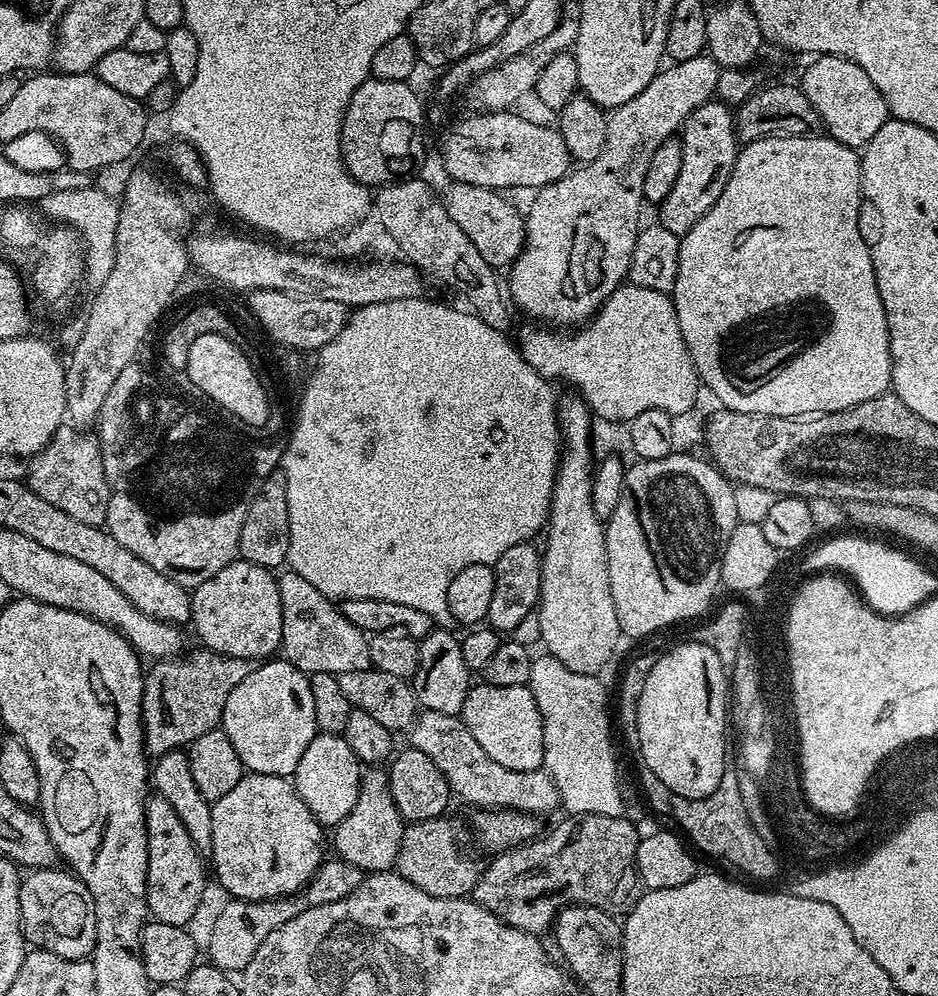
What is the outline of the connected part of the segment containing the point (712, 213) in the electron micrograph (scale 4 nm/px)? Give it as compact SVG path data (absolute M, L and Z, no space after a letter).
M777 134L774 136L764 136L761 140L747 141L736 153L736 165L732 167L726 186L722 194L714 202L714 206L696 223L680 241L680 257L678 258L678 278L676 285L672 287L672 304L676 308L676 321L682 330L682 338L688 347L688 353L692 359L692 364L696 368L696 374L701 381L717 396L719 402L725 408L732 408L736 412L757 412L763 416L807 416L809 414L819 414L821 412L836 412L840 408L849 408L852 404L861 404L863 400L869 400L880 393L889 391L892 379L892 358L888 354L888 323L884 317L884 307L880 291L876 285L876 275L872 265L872 254L869 241L864 241L864 236L860 233L860 200L862 204L862 189L860 186L860 156L853 149L839 144L837 140L829 138L827 135L821 136L788 136L792 134Z

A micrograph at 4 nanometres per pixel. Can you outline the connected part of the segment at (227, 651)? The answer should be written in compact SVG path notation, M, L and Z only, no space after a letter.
M239 558L205 575L196 592L194 588L191 593L191 623L196 624L197 634L204 639L201 641L223 656L271 657L284 638L282 588L272 576L269 569Z

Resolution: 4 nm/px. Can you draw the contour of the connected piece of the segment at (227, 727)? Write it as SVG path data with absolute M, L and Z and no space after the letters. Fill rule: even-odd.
M272 658L261 663L250 674L250 678L242 678L242 682L238 682L234 690L230 690L230 698L226 698L224 707L222 730L230 738L234 750L238 750L238 758L249 773L291 777L298 762L306 754L306 748L318 735L311 679L283 658Z

